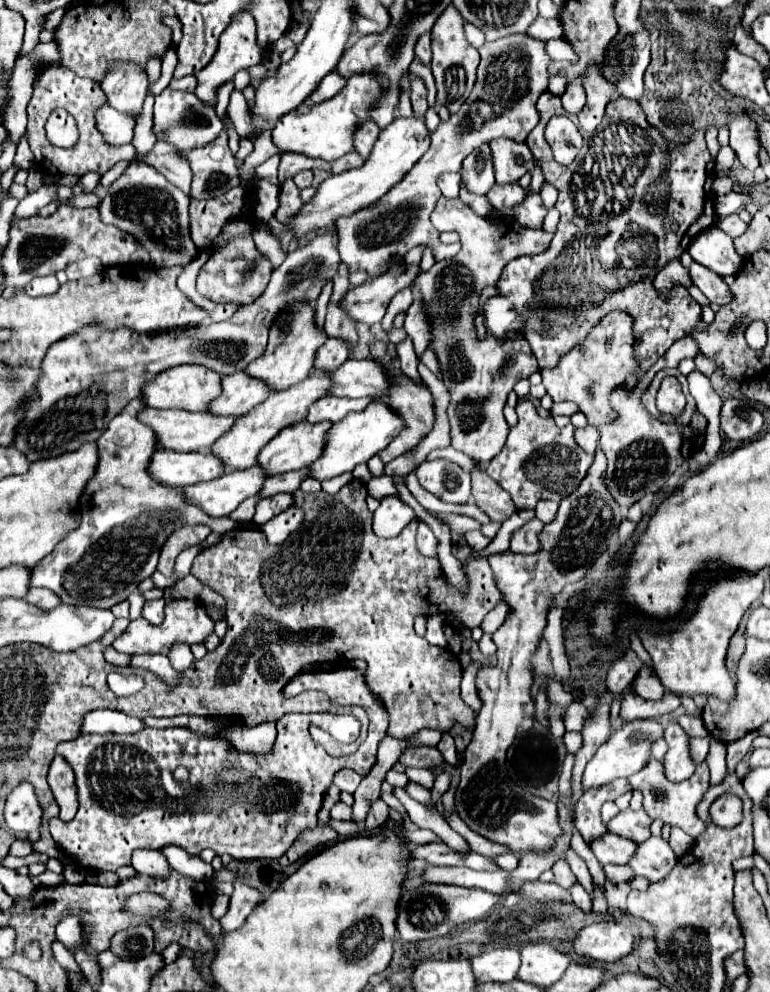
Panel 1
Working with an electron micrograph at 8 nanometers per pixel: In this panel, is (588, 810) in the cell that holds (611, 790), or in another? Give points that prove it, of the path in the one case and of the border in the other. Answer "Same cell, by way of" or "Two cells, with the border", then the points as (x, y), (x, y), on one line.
Same cell, by way of (599, 798)

